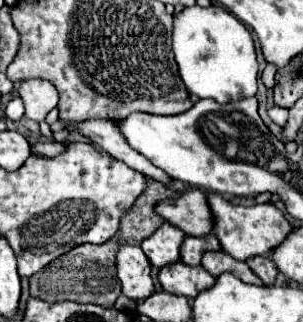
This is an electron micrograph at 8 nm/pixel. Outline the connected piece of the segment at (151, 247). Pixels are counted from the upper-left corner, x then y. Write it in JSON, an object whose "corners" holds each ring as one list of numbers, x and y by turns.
{"corners":[[165,222,161,224,149,238,141,242,141,248,149,262,157,268,177,262,179,260,179,246,181,240,185,238,185,232,177,230,173,224]]}

